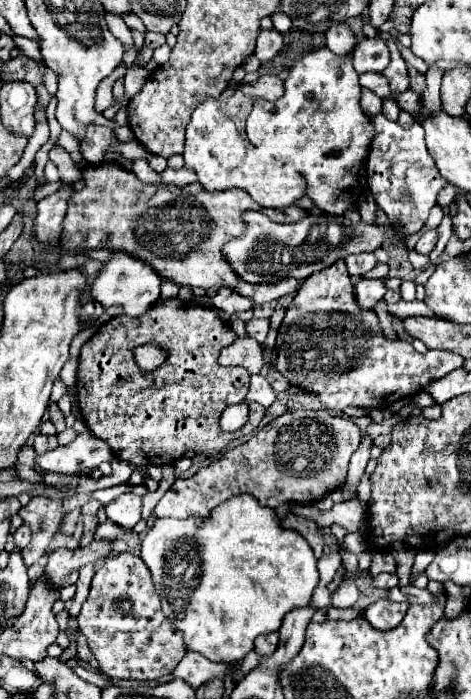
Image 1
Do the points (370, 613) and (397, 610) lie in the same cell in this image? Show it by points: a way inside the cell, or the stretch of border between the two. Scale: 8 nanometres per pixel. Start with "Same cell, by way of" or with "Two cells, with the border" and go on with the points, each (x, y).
Same cell, by way of (384, 606)

